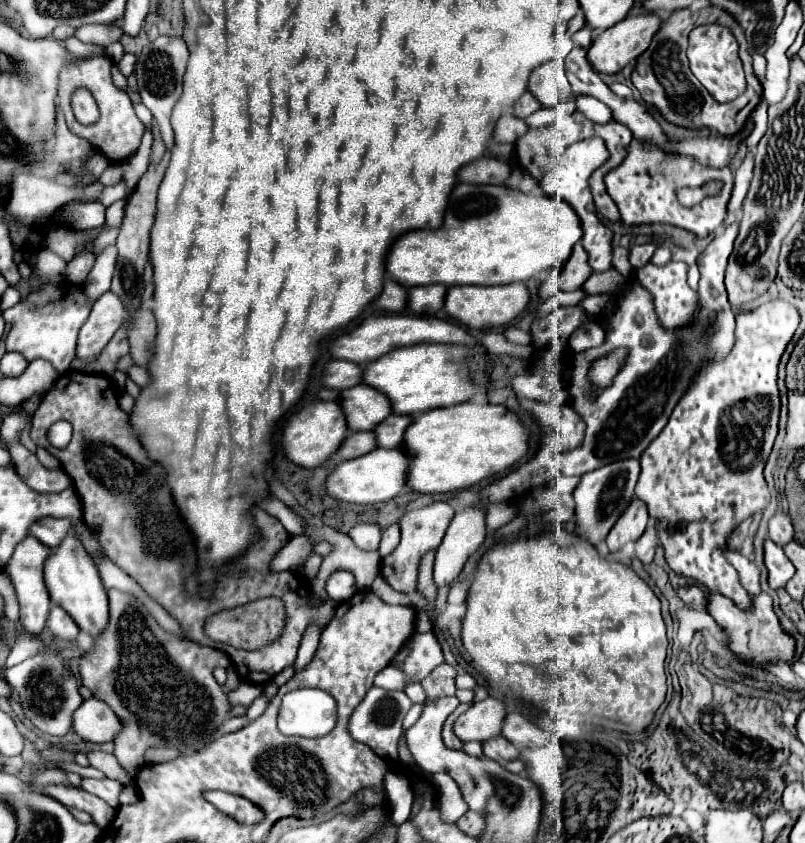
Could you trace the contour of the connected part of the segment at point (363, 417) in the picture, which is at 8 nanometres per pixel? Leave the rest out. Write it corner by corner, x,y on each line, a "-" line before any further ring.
367,384
343,390
339,402
349,430
375,430
393,412
389,398

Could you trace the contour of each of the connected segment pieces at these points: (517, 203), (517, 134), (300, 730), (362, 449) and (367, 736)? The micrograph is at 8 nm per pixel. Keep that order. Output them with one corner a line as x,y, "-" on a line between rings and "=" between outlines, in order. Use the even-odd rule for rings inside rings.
457,184
439,230
403,234
387,254
387,272
405,288
459,282
499,286
527,282
539,272
561,270
583,228
575,210
555,196
535,196
507,186
=
505,114
499,118
495,132
493,132
493,140
495,142
517,142
517,138
521,138
525,132
529,130
529,126
525,124
525,120
513,116
513,114
=
317,688
297,689
283,696
279,730
287,736
319,738
335,726
335,700
=
351,432
343,446
337,450
337,456
343,458
343,460
351,460
355,456
363,456
371,450
375,450
377,444
375,444
375,432
=
373,686
365,700
355,708
355,712
351,714
351,720
349,720
349,734
367,744
371,750
379,752
381,758
387,758
391,760
391,764
397,762
397,744
399,744
399,738
403,736
403,728
401,728
401,722
407,714
407,710
411,708
411,700
407,698
405,692
391,692
391,690
385,690
385,688
377,688

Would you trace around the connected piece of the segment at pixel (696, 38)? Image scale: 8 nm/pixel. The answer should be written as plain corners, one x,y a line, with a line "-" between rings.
717,24
697,26
689,34
687,58
689,58
691,72
717,102
731,102
745,92
745,74
743,74
741,60
737,56
737,48
739,46
737,46
737,40
733,38
733,34
727,28
721,28

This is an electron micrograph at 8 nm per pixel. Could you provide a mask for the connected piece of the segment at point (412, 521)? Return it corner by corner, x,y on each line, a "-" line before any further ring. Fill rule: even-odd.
433,502
429,506
415,508
415,510
409,510
409,512
403,514
403,518
399,520
401,542
399,542
399,546
395,548
395,552
391,556
385,556
381,560
381,574
389,582
391,588
395,588
397,592
403,592
403,594
409,594
409,592
417,590
419,562
427,552
437,550
437,546
441,544
453,516
455,516
455,510
447,502

